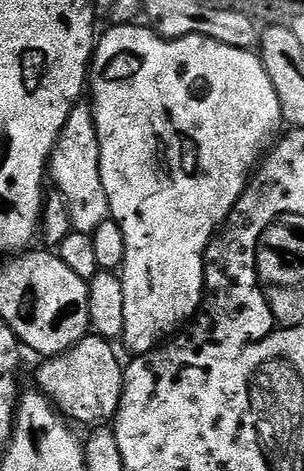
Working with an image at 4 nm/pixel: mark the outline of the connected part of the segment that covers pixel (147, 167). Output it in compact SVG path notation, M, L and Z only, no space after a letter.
M141 23L114 24L110 28L102 37L100 34L96 38L93 46L93 60L89 62L87 93L91 98L95 131L98 133L101 152L99 173L107 193L107 203L110 204L109 216L122 229L123 243L126 244L125 257L119 268L119 276L123 283L123 331L120 340L125 341L126 347L131 351L130 354L140 355L149 353L158 345L170 340L186 322L196 317L197 310L201 307L201 298L205 295L207 247L218 230L224 226L237 200L243 195L250 177L253 176L262 158L266 156L267 146L282 132L283 122L279 95L275 95L275 87L256 52L227 46L213 38L196 35L165 40Z

